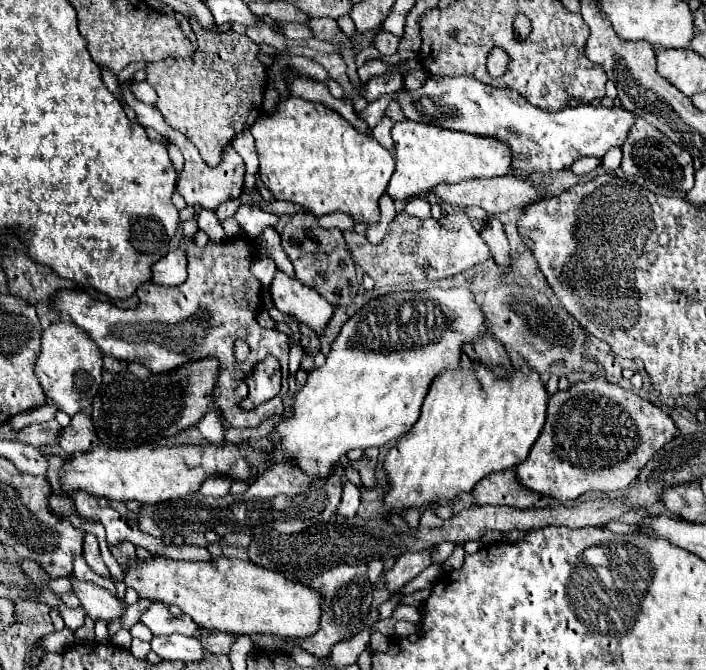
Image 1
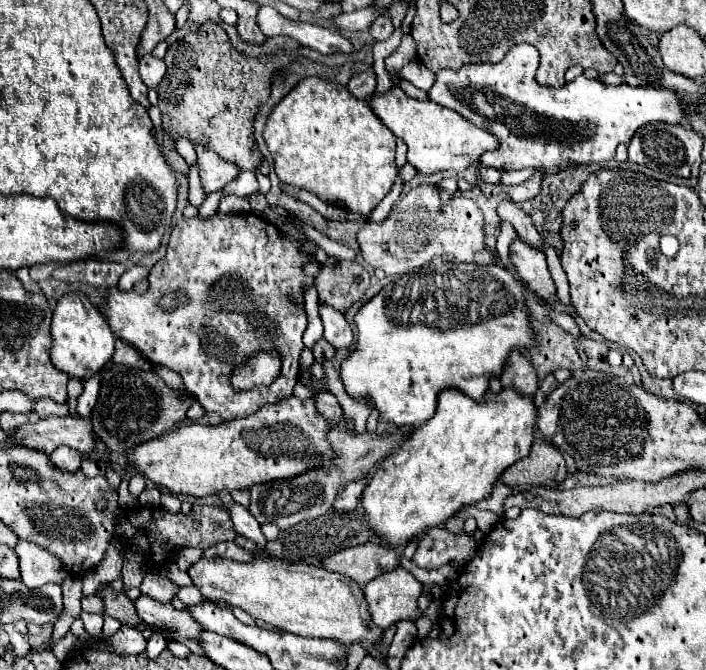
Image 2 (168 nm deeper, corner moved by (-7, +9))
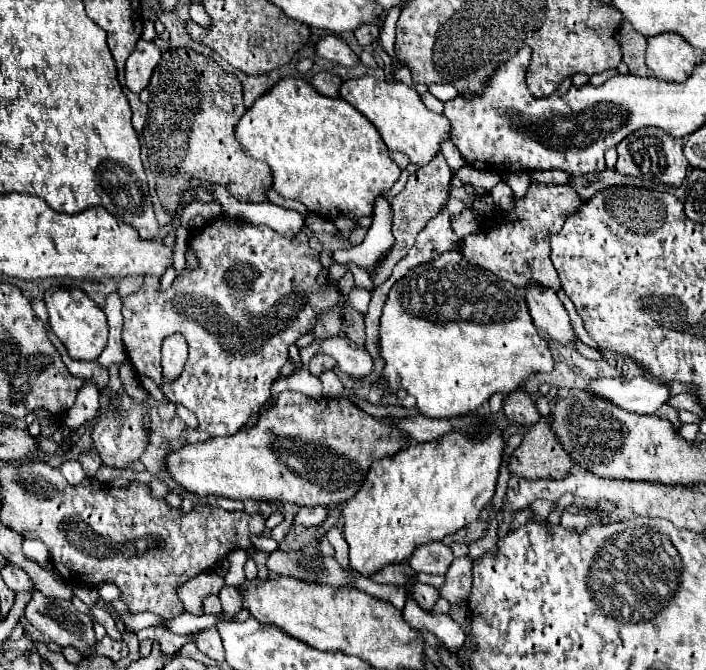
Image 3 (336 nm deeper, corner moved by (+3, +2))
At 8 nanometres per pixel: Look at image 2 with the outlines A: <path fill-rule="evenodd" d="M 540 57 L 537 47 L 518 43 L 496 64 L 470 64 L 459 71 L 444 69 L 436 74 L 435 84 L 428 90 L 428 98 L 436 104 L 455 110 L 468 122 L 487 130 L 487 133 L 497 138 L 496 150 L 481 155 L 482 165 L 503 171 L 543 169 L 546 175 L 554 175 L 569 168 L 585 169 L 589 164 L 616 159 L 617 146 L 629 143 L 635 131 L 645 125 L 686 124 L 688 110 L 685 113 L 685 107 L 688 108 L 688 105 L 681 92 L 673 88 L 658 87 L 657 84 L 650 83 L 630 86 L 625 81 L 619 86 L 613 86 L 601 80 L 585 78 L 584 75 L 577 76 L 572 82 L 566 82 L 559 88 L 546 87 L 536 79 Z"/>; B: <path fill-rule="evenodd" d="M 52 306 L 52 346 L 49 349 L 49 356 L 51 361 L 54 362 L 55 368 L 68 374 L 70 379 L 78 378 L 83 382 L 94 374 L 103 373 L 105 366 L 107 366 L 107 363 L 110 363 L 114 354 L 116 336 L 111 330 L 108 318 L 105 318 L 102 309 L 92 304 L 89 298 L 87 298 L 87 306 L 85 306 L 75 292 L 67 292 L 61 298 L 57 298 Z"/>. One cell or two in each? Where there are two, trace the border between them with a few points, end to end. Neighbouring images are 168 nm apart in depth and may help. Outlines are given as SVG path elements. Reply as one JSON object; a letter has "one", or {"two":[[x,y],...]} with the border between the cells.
{"A":"one","B":"one"}

